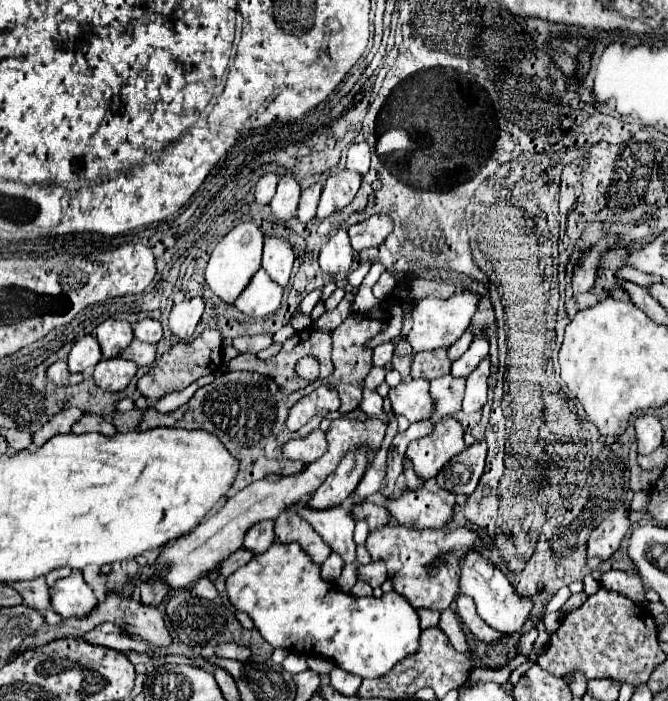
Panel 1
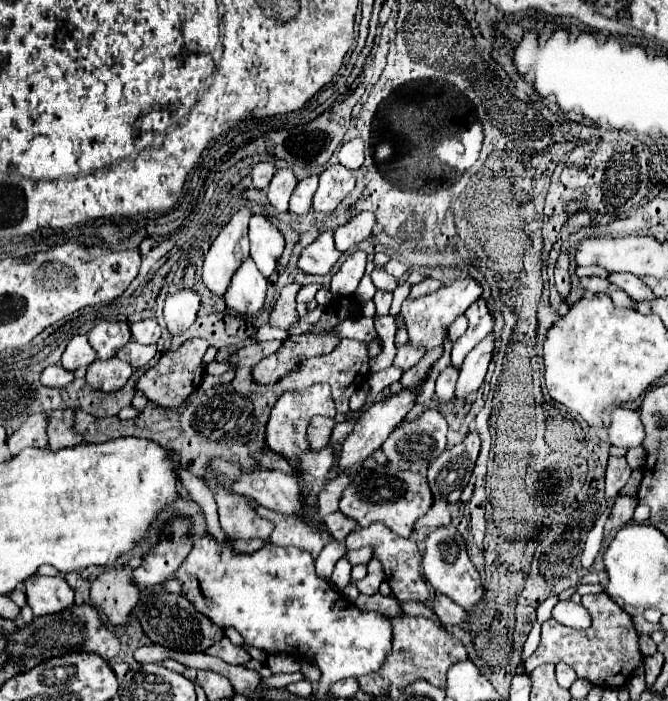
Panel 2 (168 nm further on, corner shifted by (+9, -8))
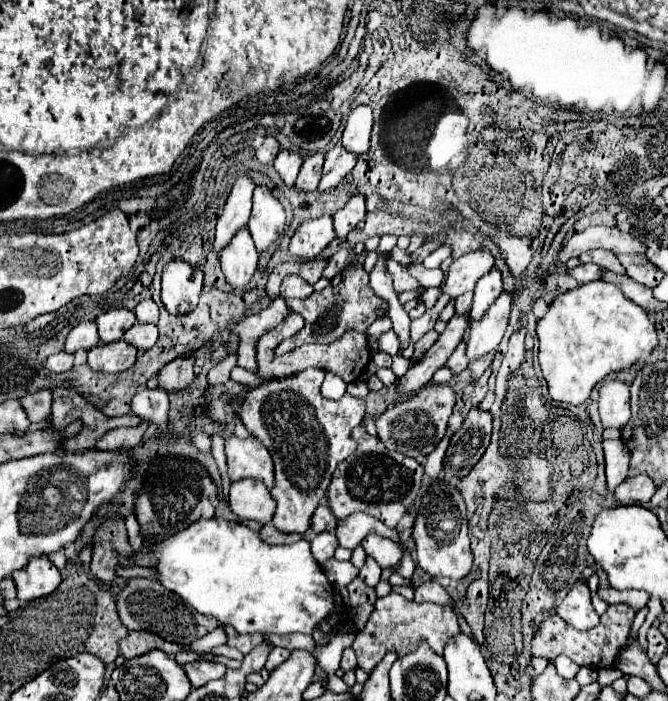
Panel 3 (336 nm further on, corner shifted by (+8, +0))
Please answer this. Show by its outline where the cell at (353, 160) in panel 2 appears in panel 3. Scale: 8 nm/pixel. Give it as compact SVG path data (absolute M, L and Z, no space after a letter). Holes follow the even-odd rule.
M370 105L352 107L342 133L342 145L346 145L346 149L350 149L356 155L366 153L372 125L374 125L374 119L372 119Z

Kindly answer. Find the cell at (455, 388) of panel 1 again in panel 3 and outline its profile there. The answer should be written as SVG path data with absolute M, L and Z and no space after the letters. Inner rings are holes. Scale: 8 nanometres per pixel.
M466 339L464 341L460 341L460 345L456 347L456 351L450 355L450 359L446 361L446 365L450 367L450 371L454 373L454 375L460 375L466 367L468 367L468 357L466 357Z

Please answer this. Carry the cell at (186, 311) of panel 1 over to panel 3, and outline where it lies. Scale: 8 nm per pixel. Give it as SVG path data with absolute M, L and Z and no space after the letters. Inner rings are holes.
M172 259L162 271L162 303L172 315L190 313L198 305L202 271L184 259Z

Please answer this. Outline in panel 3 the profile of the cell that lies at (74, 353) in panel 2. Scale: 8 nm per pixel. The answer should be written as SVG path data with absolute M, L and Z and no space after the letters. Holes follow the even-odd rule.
M82 321L78 323L66 337L66 353L76 353L78 349L92 349L100 343L96 323L94 321Z

